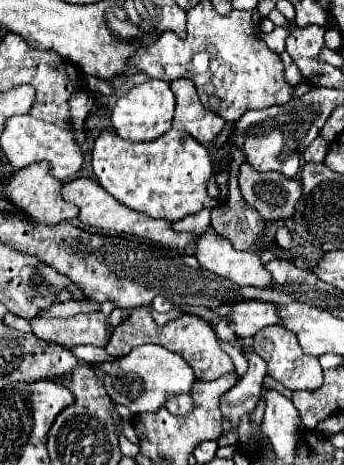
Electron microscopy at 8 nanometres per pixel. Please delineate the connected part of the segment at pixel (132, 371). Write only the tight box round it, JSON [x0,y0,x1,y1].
[98,345,196,415]

